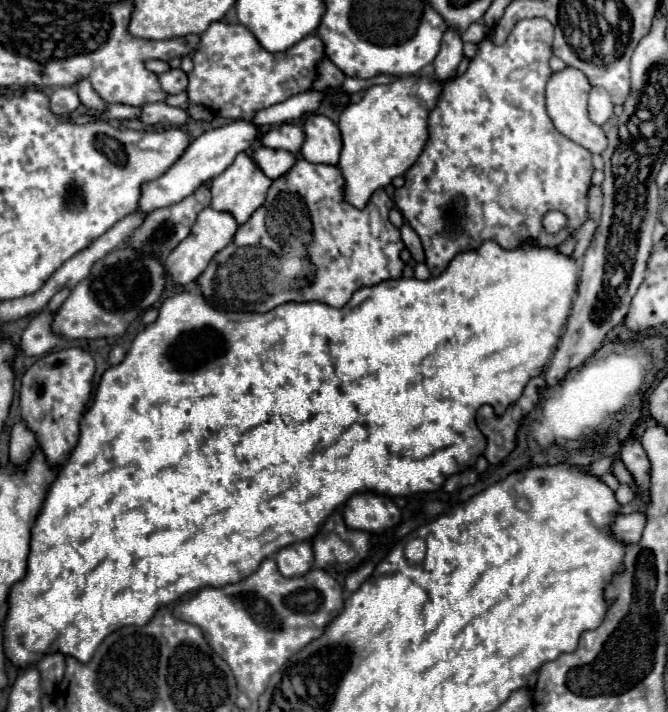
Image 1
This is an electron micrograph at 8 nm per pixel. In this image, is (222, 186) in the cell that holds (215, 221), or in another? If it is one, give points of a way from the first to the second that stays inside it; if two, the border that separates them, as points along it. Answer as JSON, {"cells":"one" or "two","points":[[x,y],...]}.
{"cells":"two","points":[[210,207],[214,210],[217,210],[218,212],[227,212],[229,215],[232,215],[233,219],[236,220],[236,222],[239,225]]}

